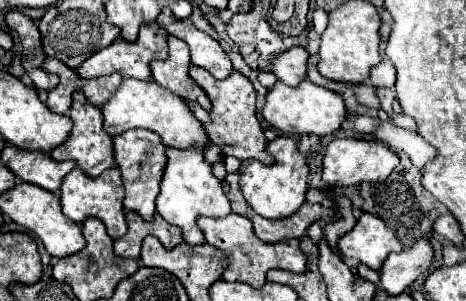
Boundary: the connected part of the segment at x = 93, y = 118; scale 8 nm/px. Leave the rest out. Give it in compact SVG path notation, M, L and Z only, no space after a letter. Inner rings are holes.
M75 92L73 94L73 106L69 110L69 116L73 120L73 130L71 130L71 136L61 144L57 146L51 156L55 160L75 160L79 164L79 168L89 174L89 176L101 176L103 170L107 168L115 168L115 158L113 158L113 142L111 142L111 136L103 130L103 114L97 106L89 104L87 98L83 96L83 92Z

